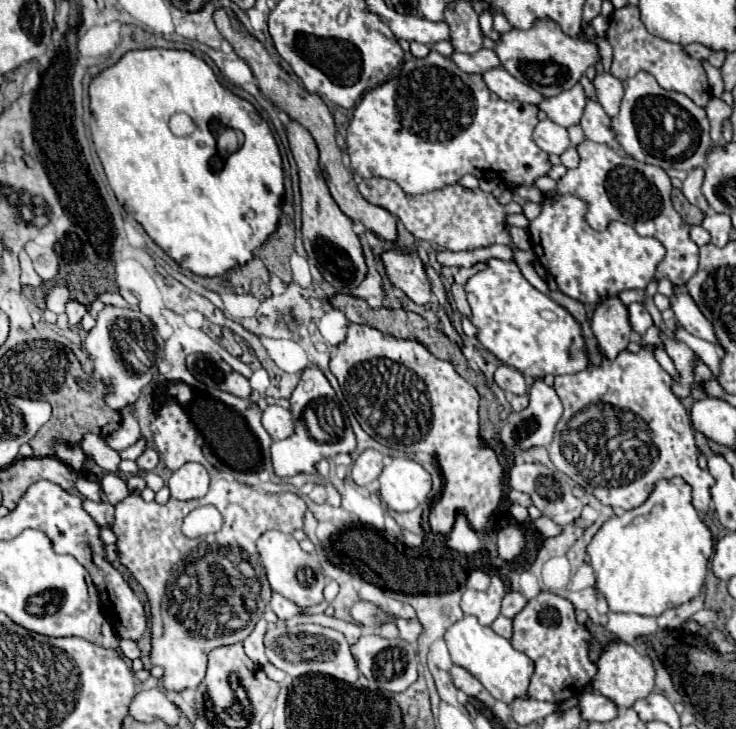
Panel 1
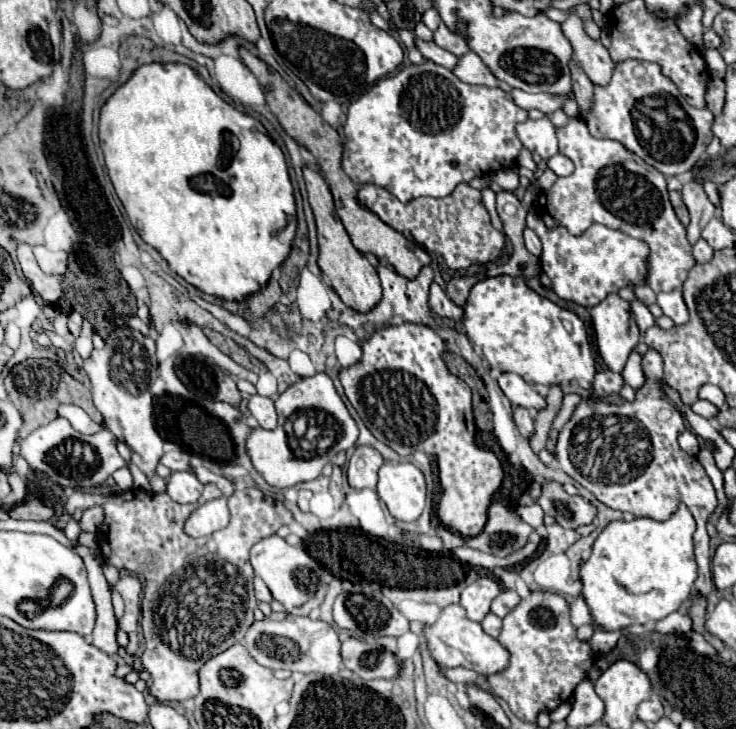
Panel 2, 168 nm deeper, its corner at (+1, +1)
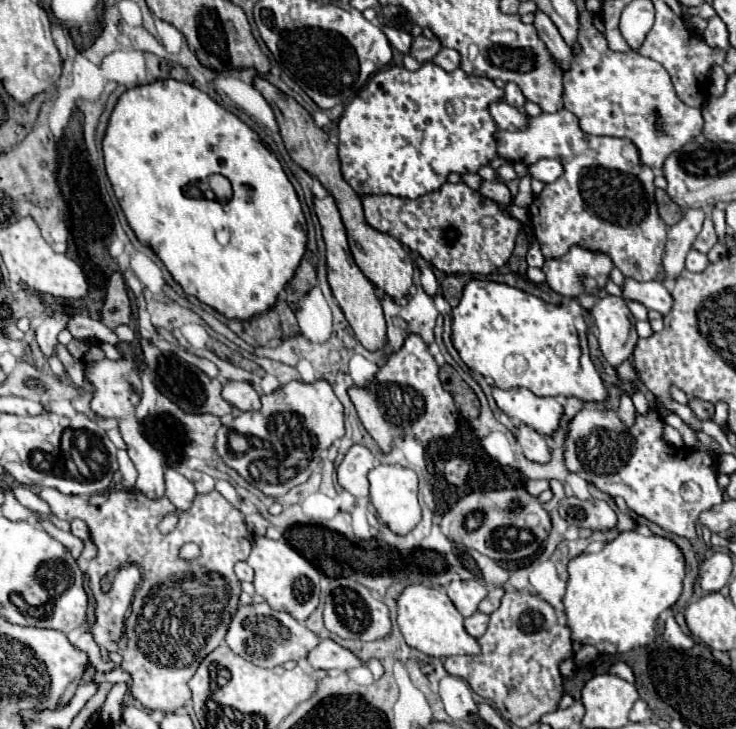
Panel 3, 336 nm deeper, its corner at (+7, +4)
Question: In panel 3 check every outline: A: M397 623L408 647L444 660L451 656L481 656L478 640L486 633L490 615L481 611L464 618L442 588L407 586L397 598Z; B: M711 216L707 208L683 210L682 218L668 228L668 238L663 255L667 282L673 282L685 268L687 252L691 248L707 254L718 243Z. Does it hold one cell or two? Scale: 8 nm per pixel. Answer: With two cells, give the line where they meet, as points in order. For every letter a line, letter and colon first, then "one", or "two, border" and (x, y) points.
A: two, border (464, 618), (464, 628), (478, 639)
B: two, border (708, 214), (702, 221), (701, 228), (694, 238), (693, 247)

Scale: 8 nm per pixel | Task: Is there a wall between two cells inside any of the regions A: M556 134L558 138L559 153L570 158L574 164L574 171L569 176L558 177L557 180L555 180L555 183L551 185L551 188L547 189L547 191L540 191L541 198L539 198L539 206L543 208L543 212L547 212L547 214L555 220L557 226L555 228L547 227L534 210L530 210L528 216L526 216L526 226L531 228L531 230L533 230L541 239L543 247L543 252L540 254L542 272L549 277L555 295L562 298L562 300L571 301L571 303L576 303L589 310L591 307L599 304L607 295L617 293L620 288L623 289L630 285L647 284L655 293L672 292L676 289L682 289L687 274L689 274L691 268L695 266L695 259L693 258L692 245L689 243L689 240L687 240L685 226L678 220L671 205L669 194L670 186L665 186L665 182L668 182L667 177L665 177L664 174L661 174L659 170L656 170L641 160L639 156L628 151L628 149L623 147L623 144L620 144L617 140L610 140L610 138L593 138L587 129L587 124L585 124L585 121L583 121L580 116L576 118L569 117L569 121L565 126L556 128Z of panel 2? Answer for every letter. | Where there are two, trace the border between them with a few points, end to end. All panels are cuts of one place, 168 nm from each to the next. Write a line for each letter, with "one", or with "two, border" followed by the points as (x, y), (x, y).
A: two, border (557, 226), (580, 235), (598, 222), (641, 239), (648, 248), (645, 283)

